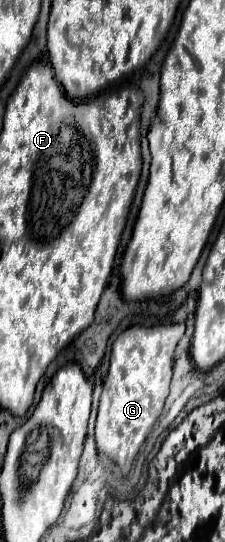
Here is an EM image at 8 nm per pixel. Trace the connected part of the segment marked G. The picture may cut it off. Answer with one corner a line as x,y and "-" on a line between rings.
185,323
138,324
125,329
111,347
111,365
99,401
95,439
97,449
115,461
123,473
129,473
139,447
161,415
173,373
173,351
183,333

